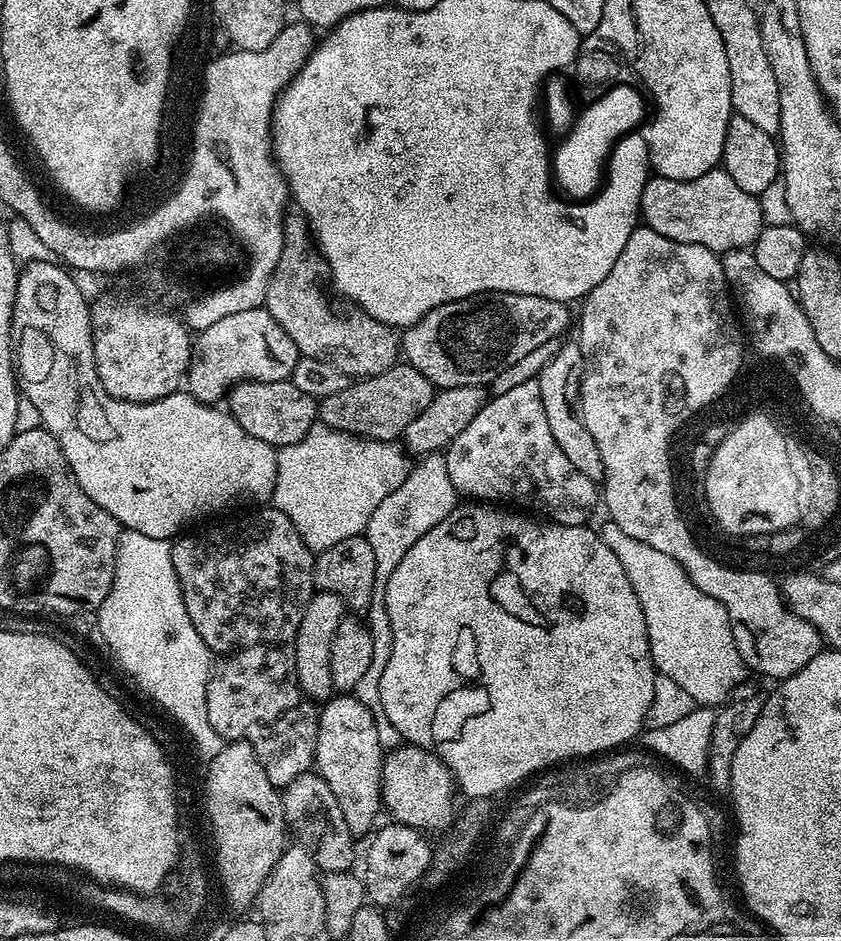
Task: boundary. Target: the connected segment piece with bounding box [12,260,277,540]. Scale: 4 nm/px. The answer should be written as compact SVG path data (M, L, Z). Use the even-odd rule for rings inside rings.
M51 260L30 261L20 268L12 335L19 391L41 414L43 428L58 442L78 486L127 531L159 540L175 537L191 520L208 516L235 500L267 501L275 489L277 449L254 434L246 434L227 411L203 404L184 390L147 402L116 400L106 394L94 362L90 304L68 275L67 267ZM59 316L64 316L64 340L55 344L52 340L60 336Z

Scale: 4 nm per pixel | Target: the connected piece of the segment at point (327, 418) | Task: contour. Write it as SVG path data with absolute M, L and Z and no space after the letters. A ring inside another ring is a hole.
M398 362L393 367L374 377L351 381L346 389L330 394L319 401L319 421L332 429L380 441L399 439L406 428L420 416L436 393L435 385L418 369L407 362Z

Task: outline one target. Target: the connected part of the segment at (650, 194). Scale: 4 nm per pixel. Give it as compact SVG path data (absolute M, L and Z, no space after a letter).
M717 166L693 180L671 180L665 176L653 175L642 190L640 211L643 223L658 234L674 242L706 246L711 252L723 254L733 252L736 248L755 245L758 234L766 226L760 202L757 197L742 190L742 186L738 186L738 182L734 182L734 178L730 178L730 174L725 172L723 167Z

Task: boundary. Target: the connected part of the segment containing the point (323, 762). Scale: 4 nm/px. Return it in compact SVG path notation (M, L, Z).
M336 694L323 705L316 726L315 771L329 786L334 803L343 811L346 824L356 838L367 837L377 827L376 815L382 812L380 779L386 748L380 745L376 719L370 709L358 702L356 695Z

